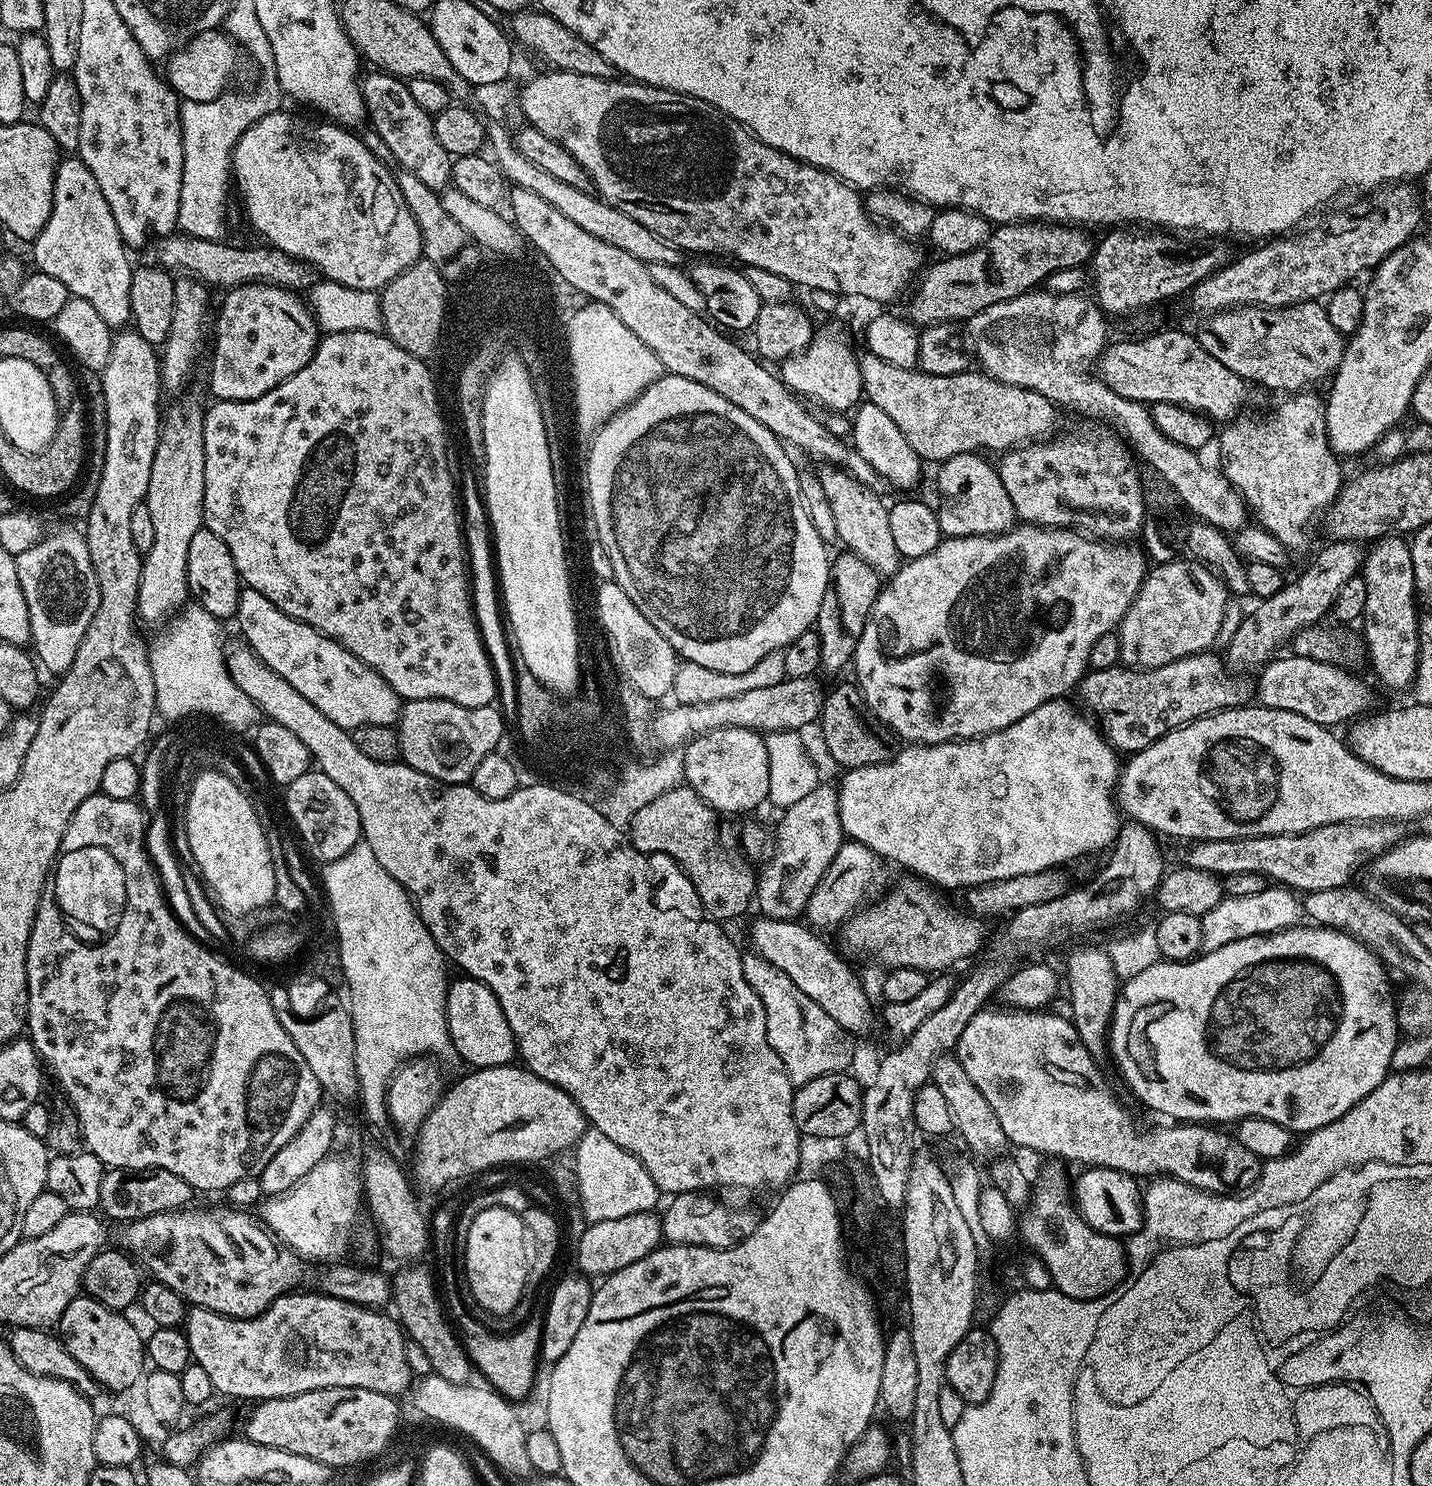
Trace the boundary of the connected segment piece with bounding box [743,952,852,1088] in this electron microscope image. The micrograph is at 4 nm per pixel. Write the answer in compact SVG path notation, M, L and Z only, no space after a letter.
M753 952L743 955L743 973L747 984L762 999L769 1029L782 1028L782 1036L769 1035L768 1041L786 1066L787 1076L794 1088L826 1073L845 1071L849 1067L852 1050L844 1040L846 1036L843 1029L818 1002L811 1001L803 994L792 978L787 977L778 966L773 966Z

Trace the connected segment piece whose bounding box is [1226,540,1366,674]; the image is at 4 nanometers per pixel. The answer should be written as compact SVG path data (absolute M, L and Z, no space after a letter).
M1332 540L1328 542L1328 545L1317 554L1312 560L1312 565L1305 570L1301 576L1296 576L1285 583L1282 590L1278 590L1278 594L1274 594L1270 598L1259 601L1255 606L1256 609L1249 611L1245 615L1241 625L1238 626L1238 630L1235 630L1234 636L1230 638L1226 645L1226 667L1229 673L1232 674L1248 674L1253 670L1259 669L1261 666L1268 663L1281 651L1280 648L1287 645L1292 639L1301 632L1303 628L1311 628L1319 625L1323 616L1327 617L1331 613L1334 606L1334 598L1338 598L1338 590L1342 590L1342 586L1346 582L1350 582L1350 578L1354 578L1364 567L1365 549L1361 547L1355 540Z

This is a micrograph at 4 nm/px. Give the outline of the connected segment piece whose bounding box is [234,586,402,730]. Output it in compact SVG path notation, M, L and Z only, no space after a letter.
M241 587L238 610L234 617L240 623L243 643L258 659L266 662L274 674L282 674L306 702L314 702L330 722L347 728L395 725L400 718L400 696L366 662L354 658L337 640L324 636L301 620L290 618L274 602L262 598L258 590Z

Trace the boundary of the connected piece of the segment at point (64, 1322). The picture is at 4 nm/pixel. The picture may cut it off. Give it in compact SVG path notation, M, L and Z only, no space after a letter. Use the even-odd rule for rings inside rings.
M81 1294L66 1306L58 1325L59 1338L70 1355L82 1362L101 1389L109 1388L112 1392L124 1392L135 1384L137 1387L146 1372L145 1337L142 1332L140 1336L139 1330L126 1317L124 1312L110 1310L102 1306L102 1302Z

